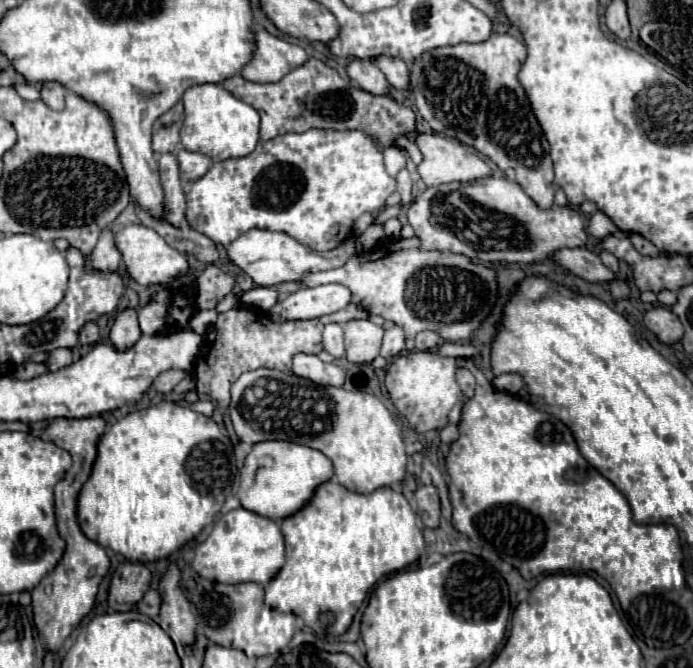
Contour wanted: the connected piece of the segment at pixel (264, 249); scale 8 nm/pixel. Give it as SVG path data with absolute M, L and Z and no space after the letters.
M255 228L241 234L237 240L233 240L227 246L227 256L235 266L239 266L245 274L249 274L257 286L277 286L281 282L299 282L305 274L311 274L311 272L341 266L347 260L347 256L355 252L355 242L351 238L347 238L345 242L347 246L341 244L339 250L317 254L283 232L269 232L269 230Z

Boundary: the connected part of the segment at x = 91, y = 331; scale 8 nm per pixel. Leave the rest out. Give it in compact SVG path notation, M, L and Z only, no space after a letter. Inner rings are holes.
M87 322L81 332L79 332L79 340L83 346L91 346L99 342L99 326L95 322Z

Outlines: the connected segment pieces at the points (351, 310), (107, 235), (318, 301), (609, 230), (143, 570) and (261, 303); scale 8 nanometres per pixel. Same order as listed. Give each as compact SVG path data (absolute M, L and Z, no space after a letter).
M350 304L345 309L343 313L337 312L334 315L327 315L327 324L342 322L345 323L352 319L366 319L368 317L368 312L361 306Z
M103 230L97 246L93 248L89 264L91 264L91 268L95 268L99 272L115 272L119 262L121 262L121 254L115 248L113 232L111 230Z
M325 284L317 288L299 288L285 300L277 302L269 310L273 322L289 320L315 320L325 314L333 314L349 304L349 290L341 284Z
M597 212L593 214L591 222L589 222L589 234L595 236L595 238L605 238L609 234L615 234L617 226L611 222L609 216L605 216L603 212Z
M125 562L121 564L113 578L111 578L111 588L109 588L109 606L119 612L129 612L137 610L137 602L145 596L145 592L151 586L151 572L143 564L131 564Z
M253 288L249 292L245 292L241 296L243 304L253 306L253 308L261 308L261 310L269 310L275 302L277 302L277 292L273 288Z

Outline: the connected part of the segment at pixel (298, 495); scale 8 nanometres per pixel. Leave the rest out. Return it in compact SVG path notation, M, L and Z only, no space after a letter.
M267 440L253 444L239 472L237 498L243 508L261 514L271 520L283 520L293 516L309 504L317 486L333 478L331 460L309 446L283 440Z

